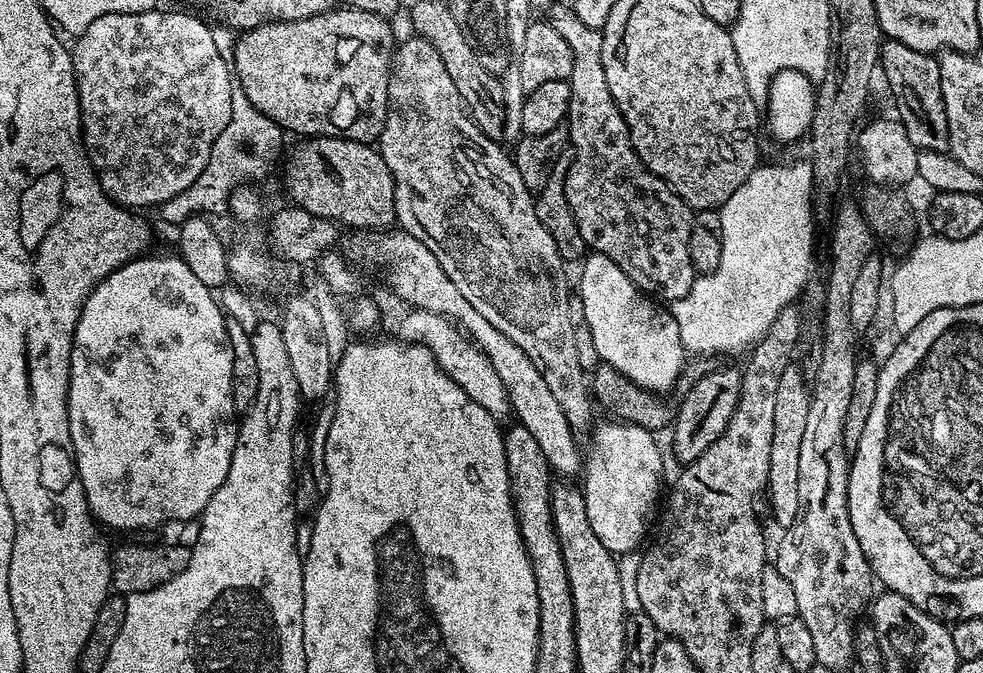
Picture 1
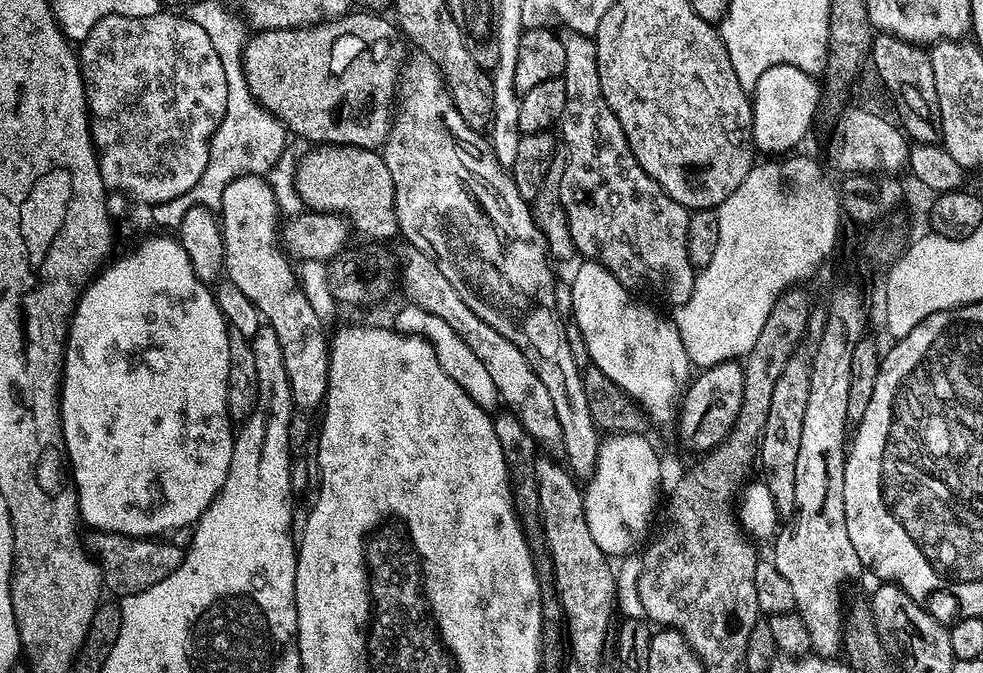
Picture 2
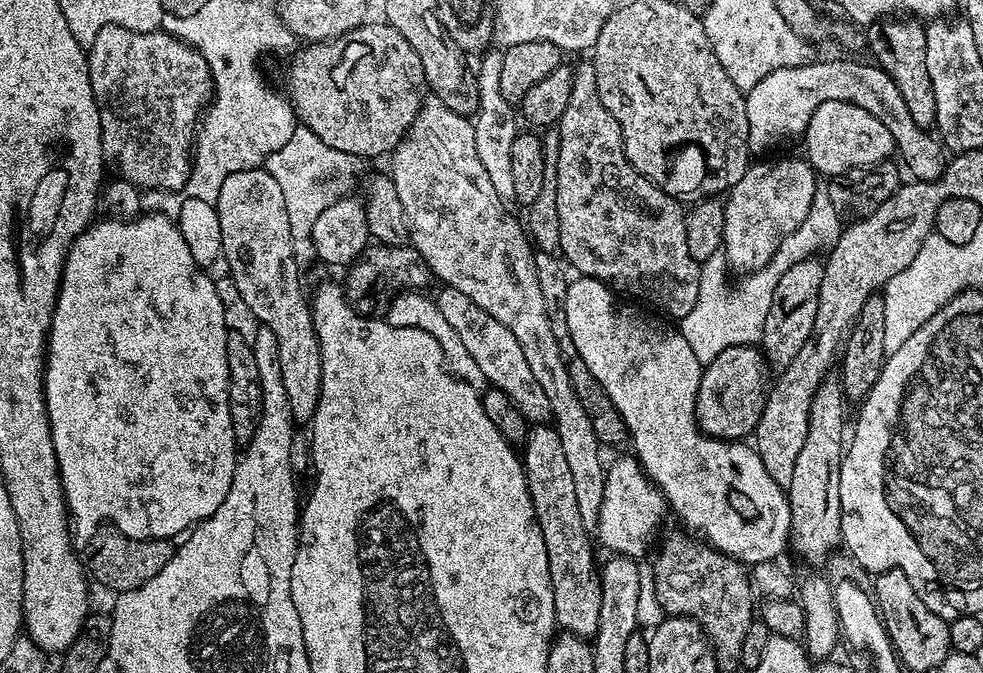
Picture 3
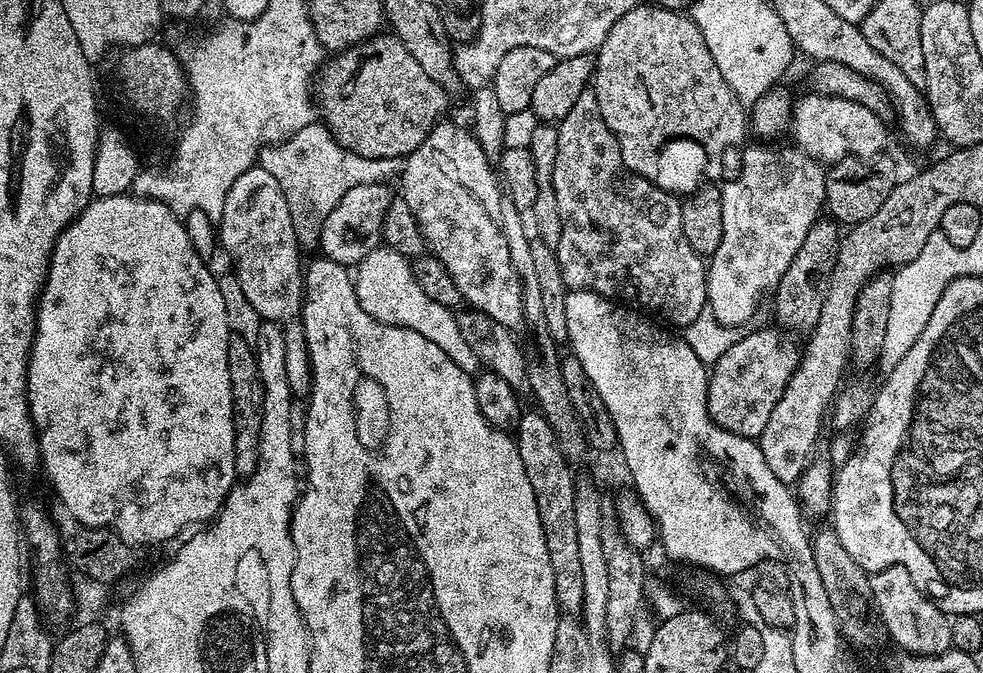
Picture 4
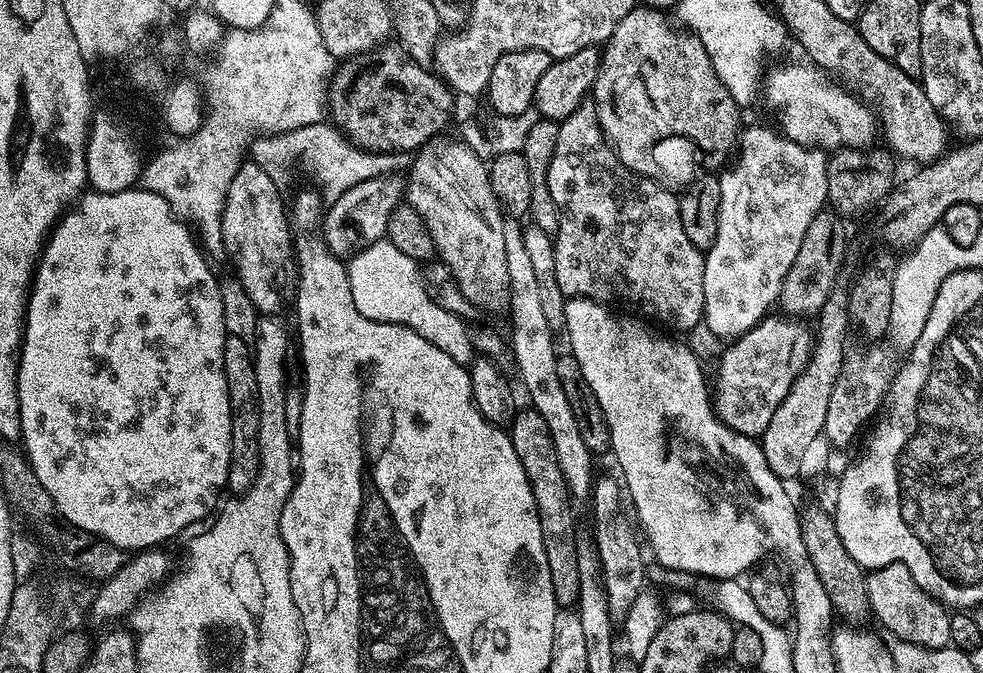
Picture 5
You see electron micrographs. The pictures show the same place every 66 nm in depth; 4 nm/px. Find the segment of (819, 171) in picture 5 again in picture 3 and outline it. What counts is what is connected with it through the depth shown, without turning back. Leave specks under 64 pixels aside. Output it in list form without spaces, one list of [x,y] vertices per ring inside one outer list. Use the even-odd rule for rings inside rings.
[[[800,158],[800,160],[780,160],[777,164],[753,163],[748,167],[744,177],[727,193],[726,203],[724,204],[724,247],[722,249],[722,255],[725,261],[727,261],[731,267],[733,264],[733,266],[740,271],[740,274],[751,274],[758,271],[759,268],[765,268],[765,266],[772,261],[772,255],[778,250],[781,240],[783,240],[785,236],[789,236],[789,234],[792,233],[792,231],[794,231],[794,229],[796,229],[796,227],[799,226],[810,214],[810,206],[814,202],[814,194],[816,193],[817,187],[818,173],[816,169],[808,163],[807,159],[804,158]]]

